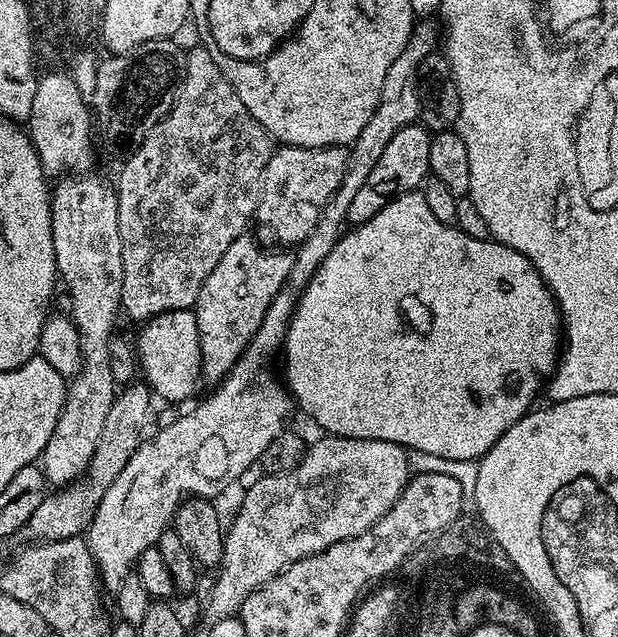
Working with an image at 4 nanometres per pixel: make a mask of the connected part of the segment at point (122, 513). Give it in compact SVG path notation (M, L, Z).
M420 20L413 25L406 48L398 56L398 60L390 64L390 72L386 72L386 84L382 84L378 108L374 116L370 116L370 124L362 128L362 132L348 150L348 163L342 176L342 184L326 204L323 218L318 220L318 224L314 224L314 232L310 232L310 236L306 236L306 240L295 247L288 283L280 289L278 296L274 296L274 300L270 300L270 308L266 308L266 316L262 316L262 324L252 337L252 343L245 348L242 357L232 365L231 372L225 376L223 382L213 389L216 391L209 396L208 402L198 403L189 414L174 419L169 426L162 427L153 438L152 435L145 437L134 452L134 456L130 456L126 468L118 472L114 484L106 488L106 496L102 496L92 517L92 524L86 531L86 541L100 571L100 580L105 591L115 592L122 584L122 580L126 580L126 576L134 573L135 564L142 556L142 552L153 549L162 532L173 525L176 510L185 498L195 496L216 500L223 490L230 489L252 465L255 467L266 452L266 448L270 448L271 442L282 431L289 429L288 417L291 416L292 410L294 411L294 399L281 383L280 387L268 375L268 365L271 364L275 354L277 357L281 353L284 337L288 334L288 326L292 322L297 304L300 303L301 294L318 272L322 260L330 256L334 244L342 236L340 225L345 225L350 204L358 188L366 184L366 176L370 176L374 164L378 164L378 156L382 156L382 151L386 148L386 144L390 144L391 138L402 132L402 128L413 125L420 117L422 95L418 85L418 64L422 64L424 57L437 49L442 38L438 26L436 31L435 24L430 21L432 20Z

